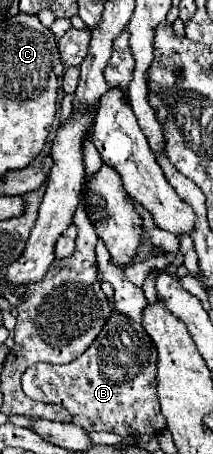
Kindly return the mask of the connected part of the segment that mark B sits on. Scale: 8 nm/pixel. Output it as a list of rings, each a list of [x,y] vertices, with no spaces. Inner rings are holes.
[[[117,310],[111,312],[101,334],[83,356],[63,366],[33,364],[21,380],[23,392],[31,400],[65,406],[73,416],[71,422],[85,432],[105,430],[123,438],[137,438],[165,428],[165,418],[157,404],[157,350],[145,328],[117,314]]]

